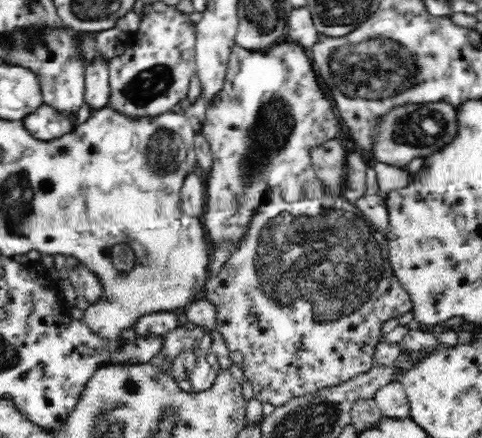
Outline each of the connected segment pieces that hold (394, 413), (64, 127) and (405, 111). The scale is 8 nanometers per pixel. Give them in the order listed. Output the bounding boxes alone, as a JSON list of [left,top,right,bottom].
[[374,380,412,420],[23,103,78,141],[374,103,458,167]]

